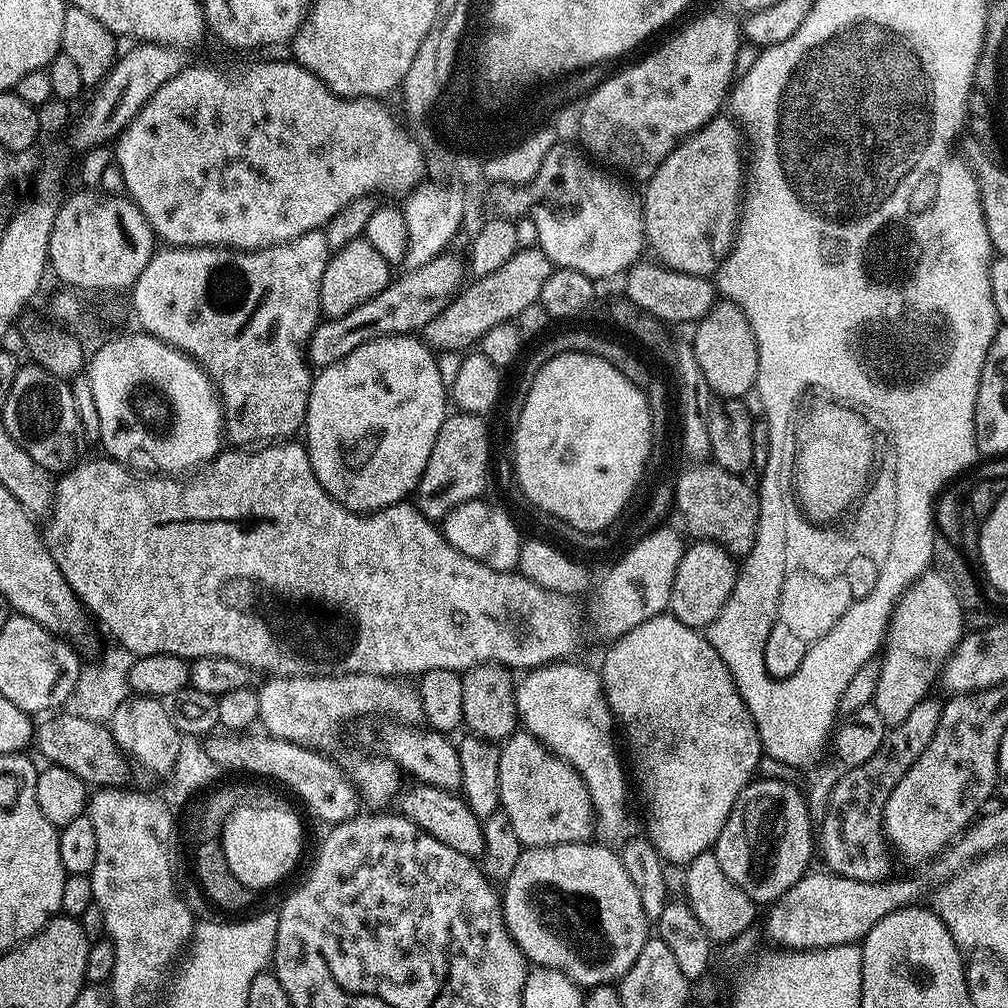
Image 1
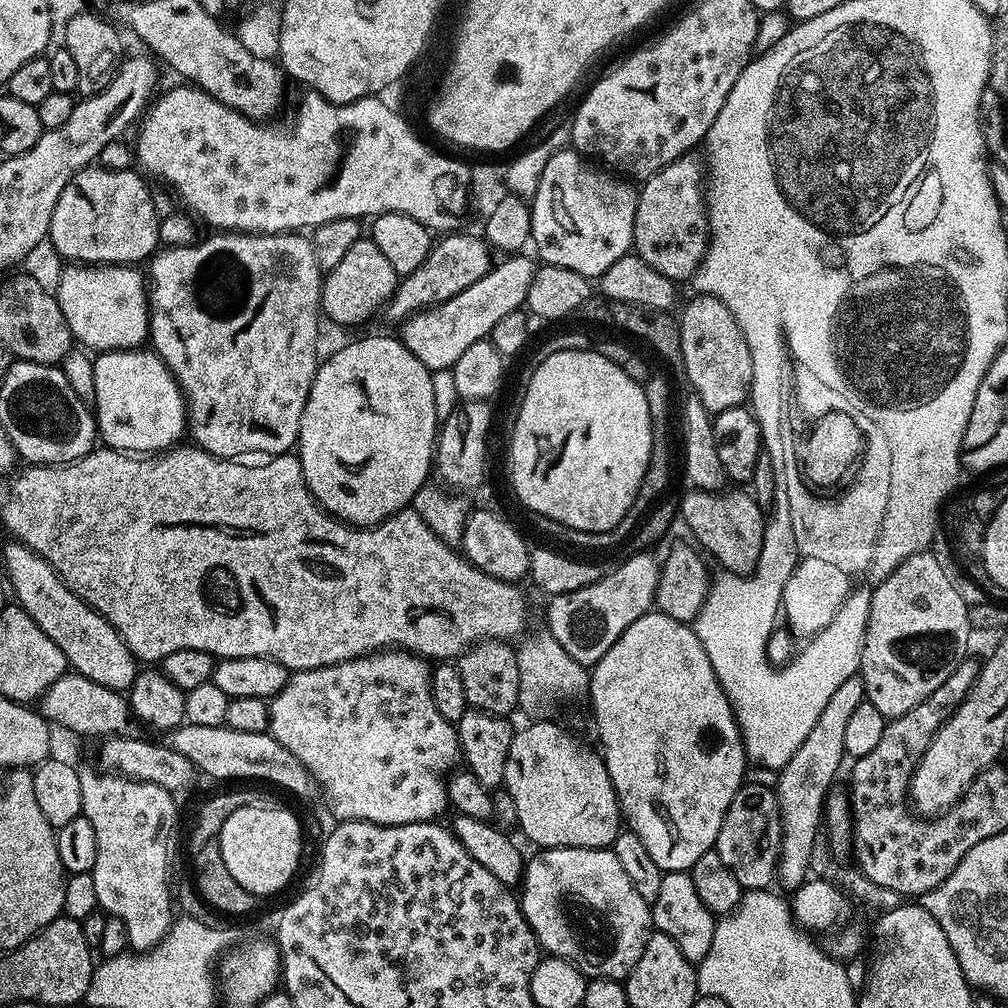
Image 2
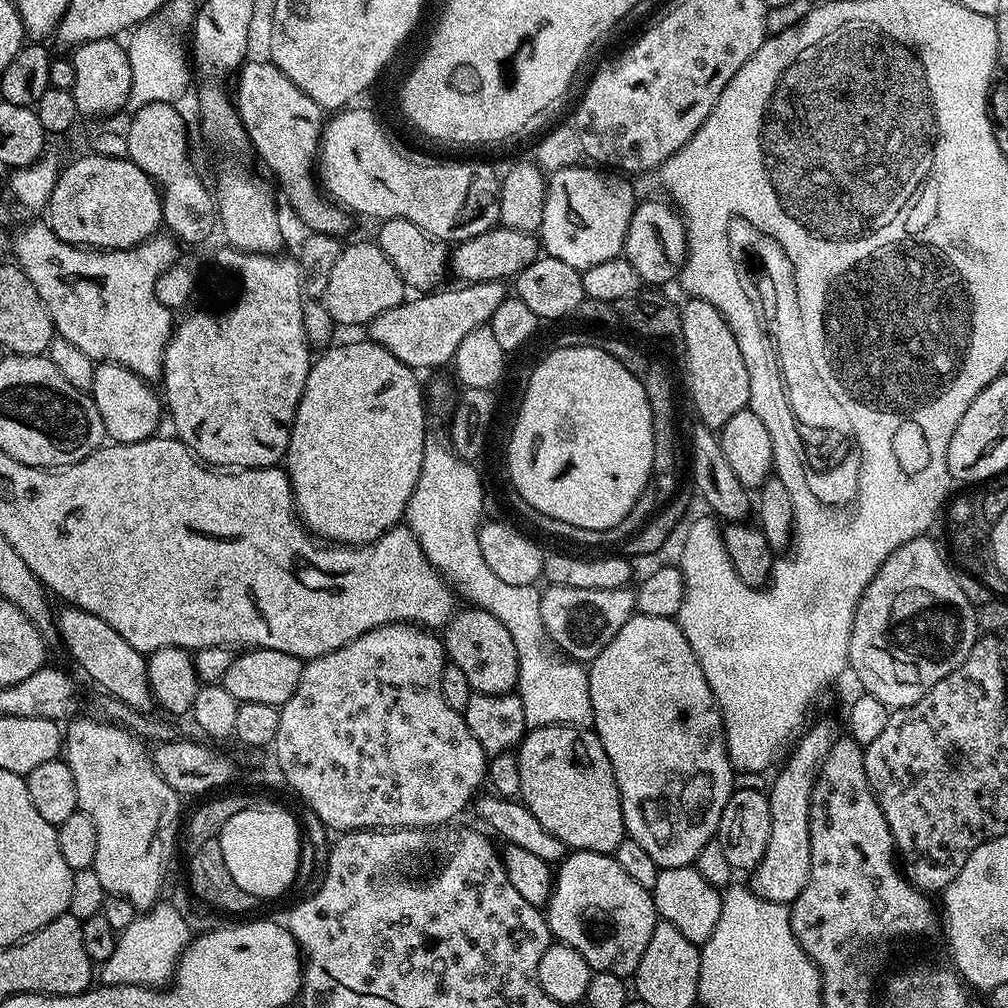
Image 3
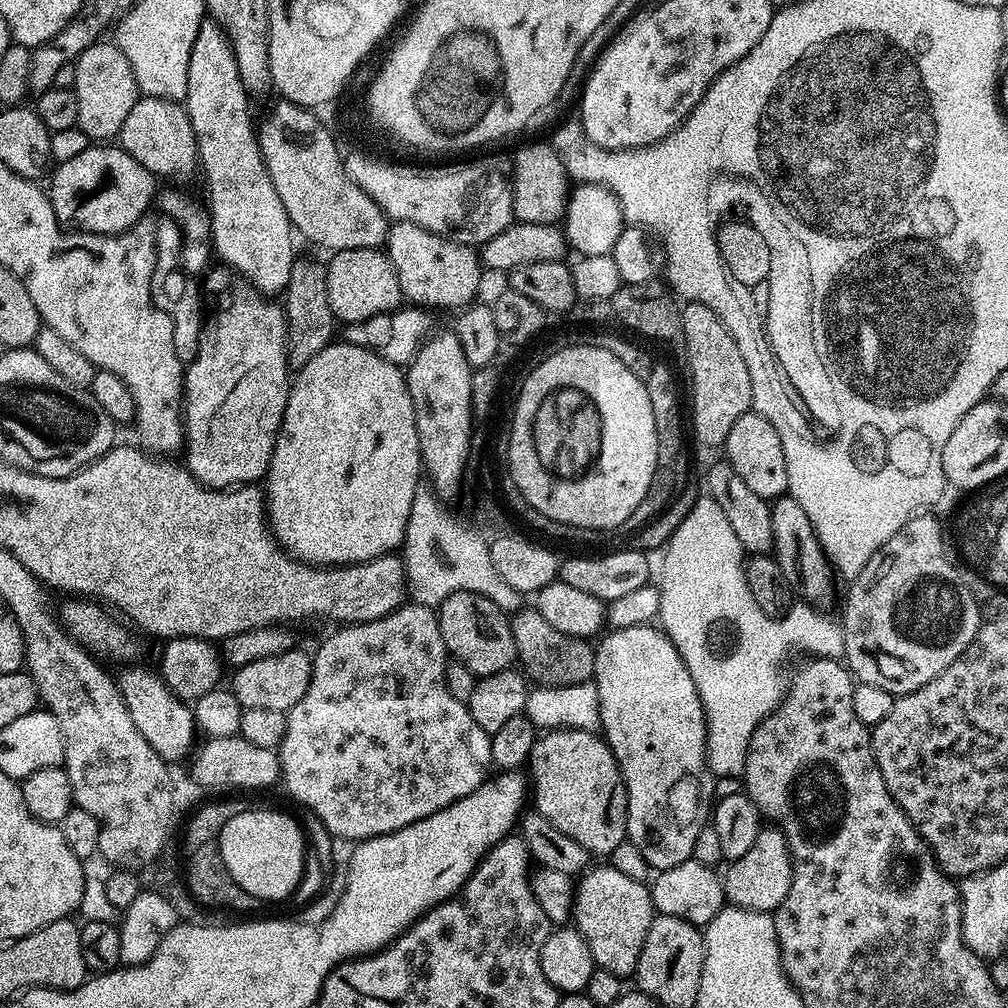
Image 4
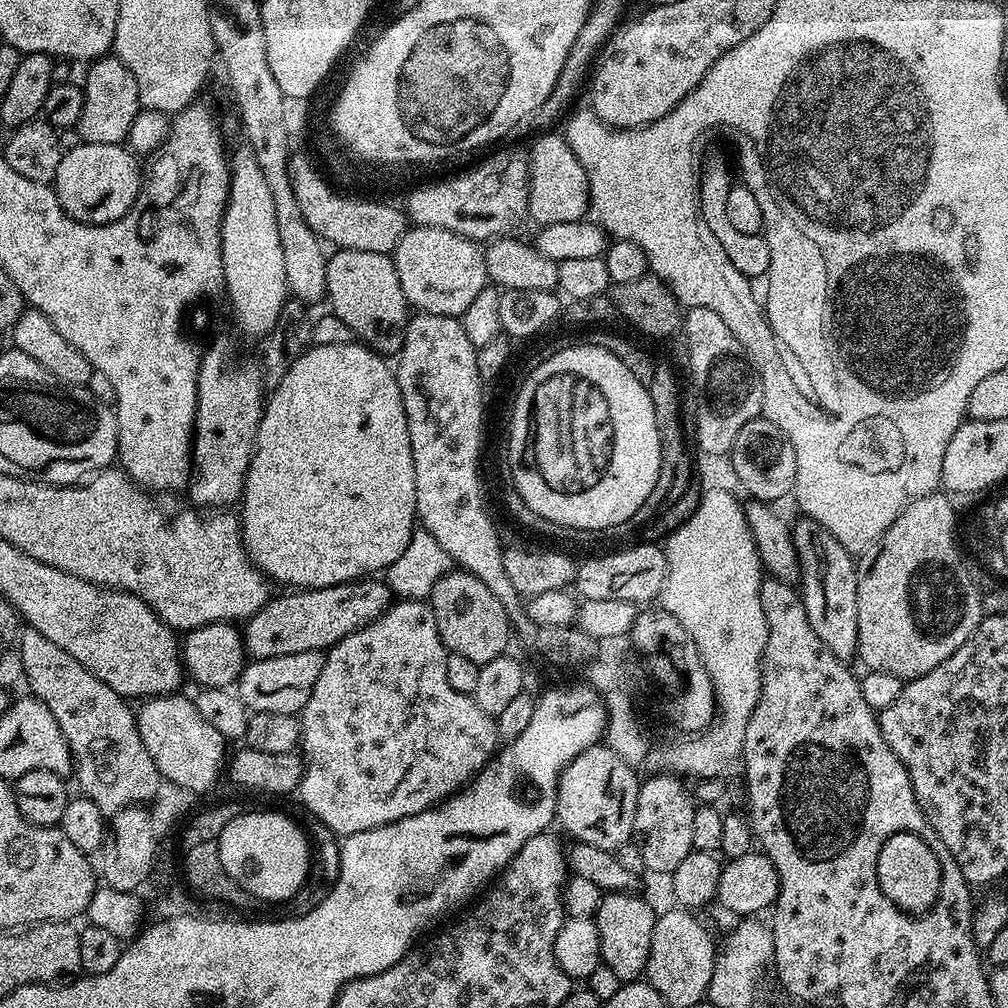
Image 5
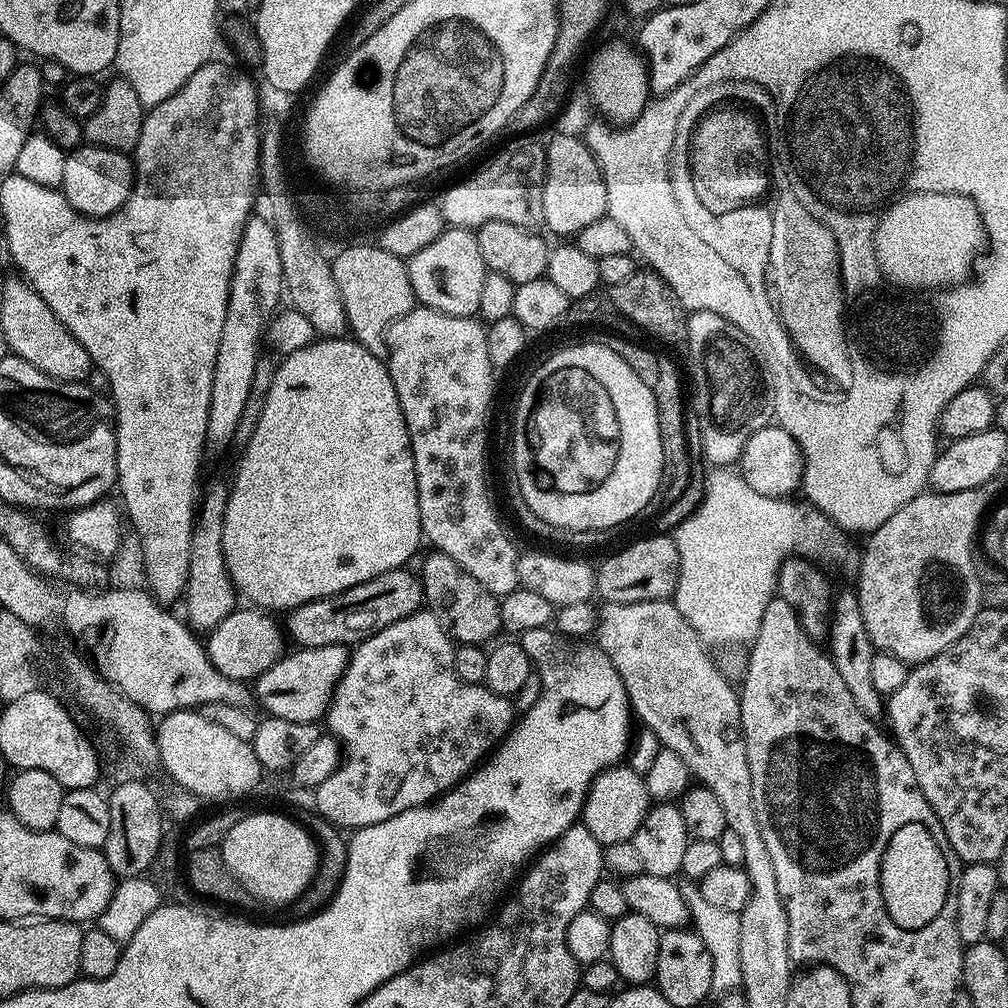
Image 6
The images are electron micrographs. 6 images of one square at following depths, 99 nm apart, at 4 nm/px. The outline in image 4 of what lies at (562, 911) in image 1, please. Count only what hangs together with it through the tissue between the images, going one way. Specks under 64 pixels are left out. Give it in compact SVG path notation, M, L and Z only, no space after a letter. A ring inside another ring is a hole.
M610 866L589 867L575 885L576 900L572 903L574 927L586 938L590 954L598 968L610 970L610 974L628 978L638 966L638 954L642 954L642 942L650 931L654 915L652 893L643 880L635 880Z

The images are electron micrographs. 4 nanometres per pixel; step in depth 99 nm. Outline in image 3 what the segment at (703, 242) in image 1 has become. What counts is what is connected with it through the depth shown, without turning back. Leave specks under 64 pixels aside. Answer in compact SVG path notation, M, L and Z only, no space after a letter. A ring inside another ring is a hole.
M667 199L644 200L635 205L626 230L622 255L638 270L645 285L668 284L679 277L688 257L688 229L684 226L683 215Z

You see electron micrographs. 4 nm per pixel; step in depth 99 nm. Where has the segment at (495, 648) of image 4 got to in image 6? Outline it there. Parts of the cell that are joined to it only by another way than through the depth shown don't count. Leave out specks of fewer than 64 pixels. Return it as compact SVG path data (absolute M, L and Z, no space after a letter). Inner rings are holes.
M435 550L429 551L424 565L418 568L420 584L424 588L424 603L427 611L438 618L438 622L448 631L457 645L479 644L487 645L487 640L497 639L496 631L501 631L500 600L493 596L474 574L462 570L454 558Z

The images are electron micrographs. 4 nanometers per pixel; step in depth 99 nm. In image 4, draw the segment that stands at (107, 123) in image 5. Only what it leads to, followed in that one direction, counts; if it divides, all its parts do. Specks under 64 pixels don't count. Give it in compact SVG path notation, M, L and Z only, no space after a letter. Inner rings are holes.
M97 42L91 44L74 61L76 65L76 83L74 91L78 98L78 122L76 127L92 142L112 142L122 130L122 124L129 111L133 109L137 99L142 95L138 82L134 78L134 70L130 70L130 62L126 54L115 42Z

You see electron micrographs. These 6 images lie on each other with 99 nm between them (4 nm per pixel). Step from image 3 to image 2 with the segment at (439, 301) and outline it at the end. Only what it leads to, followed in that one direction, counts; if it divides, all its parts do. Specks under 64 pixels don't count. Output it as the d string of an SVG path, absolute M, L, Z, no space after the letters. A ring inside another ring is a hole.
M512 254L505 257L504 262L500 263L499 261L496 265L493 265L487 275L479 279L478 282L474 282L474 285L468 286L466 290L462 290L461 294L447 299L444 303L436 304L432 308L416 312L415 315L409 316L408 319L403 321L400 326L402 330L398 334L404 343L405 349L411 353L413 359L422 362L432 371L451 369L467 347L491 335L499 319L506 318L508 314L519 311L527 303L530 284L533 282L537 269L535 261L533 263L524 255L526 254Z

